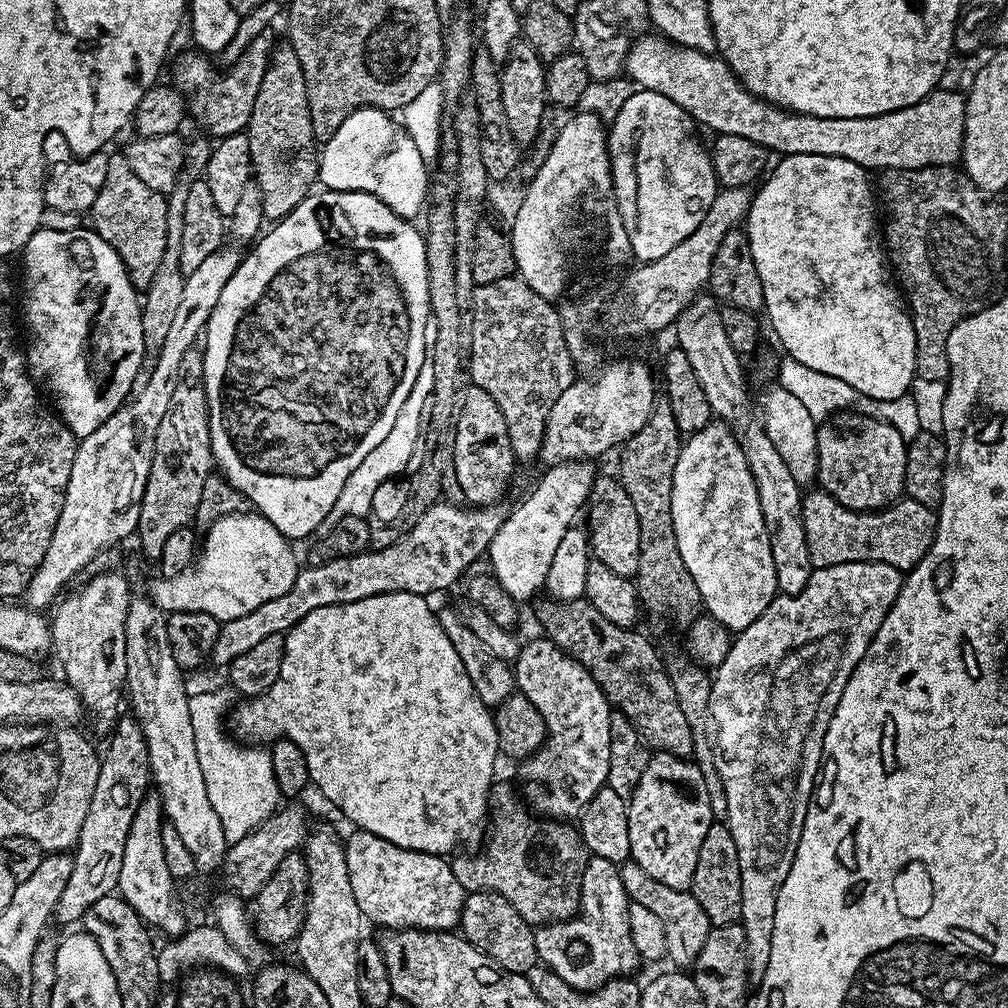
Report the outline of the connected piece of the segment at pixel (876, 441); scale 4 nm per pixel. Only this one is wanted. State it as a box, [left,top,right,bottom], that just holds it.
[816,414,908,512]

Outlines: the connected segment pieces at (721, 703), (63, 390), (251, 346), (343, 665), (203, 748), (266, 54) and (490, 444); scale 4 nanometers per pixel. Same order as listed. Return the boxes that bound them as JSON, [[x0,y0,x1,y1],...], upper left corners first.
[[708,562,904,982],[22,226,146,438],[202,191,430,542],[230,592,500,856],[188,692,282,842],[171,32,274,138],[450,386,514,506]]

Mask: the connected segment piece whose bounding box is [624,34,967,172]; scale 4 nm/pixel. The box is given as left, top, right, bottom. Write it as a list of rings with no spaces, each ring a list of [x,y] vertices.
[[[658,34],[635,40],[629,47],[625,60],[625,75],[637,87],[658,92],[676,102],[688,113],[697,125],[706,126],[714,134],[744,136],[778,156],[794,154],[821,154],[826,157],[848,158],[870,172],[890,169],[920,169],[928,167],[953,167],[963,157],[965,132],[965,95],[954,90],[937,88],[922,103],[891,111],[890,114],[872,115],[866,118],[818,118],[802,115],[780,108],[768,100],[756,97],[746,90],[732,72],[732,68],[719,56],[689,47],[675,45]]]

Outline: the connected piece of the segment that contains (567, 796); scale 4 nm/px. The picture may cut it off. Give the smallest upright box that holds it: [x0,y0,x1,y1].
[514,639,613,822]

